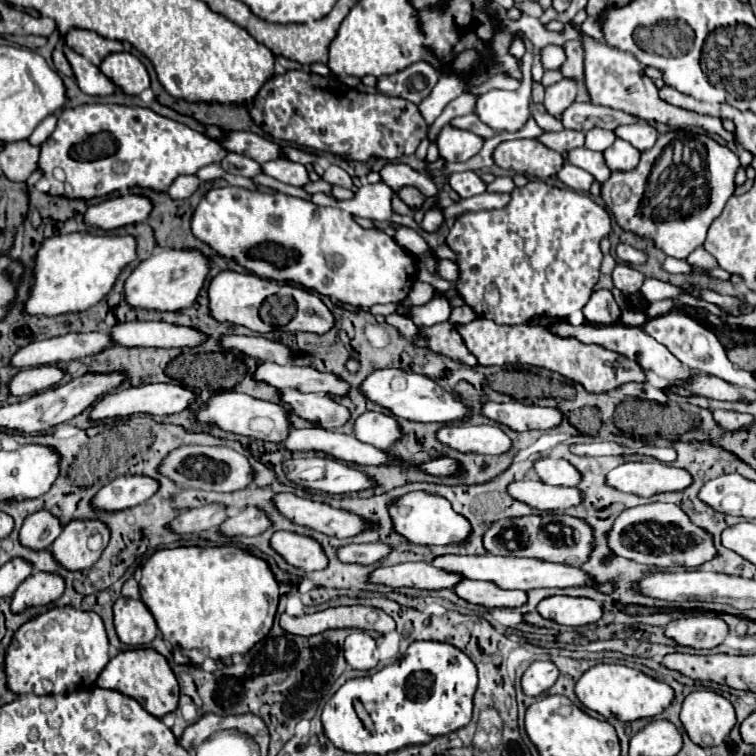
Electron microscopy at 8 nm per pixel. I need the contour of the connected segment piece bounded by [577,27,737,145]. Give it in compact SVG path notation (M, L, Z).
M577 27L577 33L579 33L583 49L585 49L585 87L587 87L589 95L591 95L593 103L605 105L605 107L613 107L613 109L621 109L621 111L637 115L639 119L645 119L645 121L659 121L659 123L673 125L673 127L689 127L689 125L701 127L707 133L717 133L727 143L735 143L737 145L735 135L723 129L721 119L707 117L707 115L697 115L693 111L685 111L681 107L673 107L669 103L661 103L661 97L657 95L657 87L655 87L653 79L649 79L643 73L643 65L631 53L613 49L613 47L601 43L601 41L591 39L589 35L585 35L581 31L581 27Z

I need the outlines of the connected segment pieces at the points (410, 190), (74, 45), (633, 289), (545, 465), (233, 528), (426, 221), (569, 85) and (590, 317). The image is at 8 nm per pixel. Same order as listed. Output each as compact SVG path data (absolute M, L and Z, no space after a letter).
M401 187L397 191L397 197L401 201L405 201L411 209L419 209L423 205L423 201L425 201L425 197L421 195L421 191L417 187Z
M71 29L65 37L65 43L79 55L87 57L93 65L99 65L111 53L123 51L123 45L119 41L103 39L97 33L85 29Z
M619 263L615 269L613 269L613 285L617 289L621 289L623 293L637 293L641 283L645 281L645 275L639 273L637 269L633 269L631 265L625 265L625 263Z
M539 459L533 465L533 471L539 481L547 485L561 485L561 487L575 487L581 481L579 471L565 459Z
M245 507L237 515L231 513L219 525L219 533L225 537L241 537L241 535L253 537L253 535L263 533L269 525L271 525L271 521L263 511L257 511L255 507Z
M431 207L425 211L421 227L425 227L425 231L437 231L441 227L441 221L443 221L443 211L439 207Z
M561 79L559 83L545 89L543 105L547 107L551 117L561 121L563 111L575 101L575 95L577 95L577 83L573 83L571 79Z
M599 289L591 295L589 303L583 307L583 315L589 323L599 323L599 325L613 325L621 317L621 309L617 307L611 291Z

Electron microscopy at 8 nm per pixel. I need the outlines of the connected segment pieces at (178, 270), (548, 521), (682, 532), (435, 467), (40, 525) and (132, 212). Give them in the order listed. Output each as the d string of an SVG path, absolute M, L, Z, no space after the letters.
M159 249L149 259L141 261L125 281L125 303L133 309L155 309L155 311L179 311L193 305L205 277L209 273L209 261L199 251L173 251Z
M557 513L501 519L501 521L495 521L483 535L483 547L489 555L533 557L541 561L579 567L589 559L589 553L593 549L593 529L577 517L557 515Z
M649 503L633 509L625 509L615 521L613 529L607 533L609 549L625 559L655 565L655 567L687 567L693 569L705 559L717 555L711 535L689 523L689 517L673 503Z
M439 457L439 459L433 459L429 463L423 463L421 469L429 475L453 475L457 471L457 463L449 457L445 457L445 459Z
M37 511L25 519L19 531L19 543L33 551L43 551L59 537L59 533L59 519L49 515L49 511Z
M115 195L101 203L89 205L89 209L83 215L83 221L91 227L103 229L103 231L115 231L125 225L135 225L147 219L153 205L147 197L141 195Z

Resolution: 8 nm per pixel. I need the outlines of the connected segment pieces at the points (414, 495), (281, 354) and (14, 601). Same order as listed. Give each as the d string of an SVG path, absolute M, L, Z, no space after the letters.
M411 491L399 497L395 503L389 505L389 517L393 523L393 531L405 537L415 545L449 545L449 543L463 543L465 537L471 533L471 525L465 517L453 511L451 503L441 495L431 495L425 491Z
M223 335L219 339L219 345L223 349L237 349L249 357L255 357L259 361L271 361L277 365L291 363L293 351L279 341L271 341L265 337L239 337L239 335Z
M35 571L21 587L17 587L17 593L13 593L9 605L11 613L23 613L35 605L49 605L61 597L63 589L65 581L59 575Z

